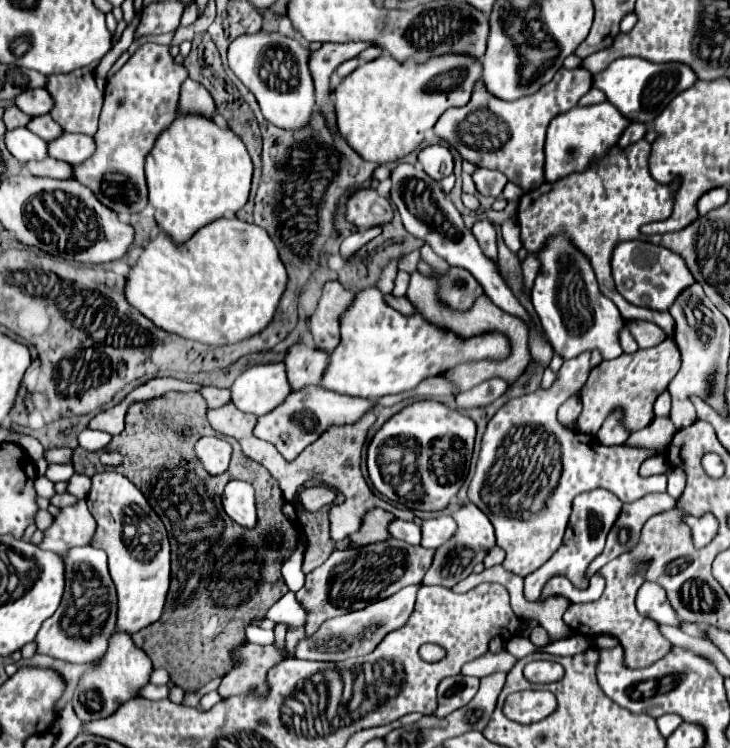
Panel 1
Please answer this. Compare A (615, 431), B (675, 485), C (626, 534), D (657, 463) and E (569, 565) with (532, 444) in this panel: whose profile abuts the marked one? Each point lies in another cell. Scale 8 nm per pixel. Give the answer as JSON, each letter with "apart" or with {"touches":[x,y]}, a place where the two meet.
{"A":{"touches":[607,445]},"B":{"touches":[666,482]},"C":{"touches":[644,495]},"D":{"touches":[651,475]},"E":{"touches":[569,519]}}

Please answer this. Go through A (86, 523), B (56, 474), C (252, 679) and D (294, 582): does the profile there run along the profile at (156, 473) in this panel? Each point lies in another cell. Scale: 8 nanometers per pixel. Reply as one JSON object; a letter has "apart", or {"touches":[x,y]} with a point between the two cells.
{"A":"apart","B":"apart","C":{"touches":[232,655]},"D":{"touches":[281,566]}}

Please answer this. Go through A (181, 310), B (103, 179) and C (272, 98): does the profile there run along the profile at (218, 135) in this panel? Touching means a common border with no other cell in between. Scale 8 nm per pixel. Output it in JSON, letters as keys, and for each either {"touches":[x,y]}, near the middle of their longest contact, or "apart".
{"A":{"touches":[196,230]},"B":{"touches":[149,153]},"C":"apart"}

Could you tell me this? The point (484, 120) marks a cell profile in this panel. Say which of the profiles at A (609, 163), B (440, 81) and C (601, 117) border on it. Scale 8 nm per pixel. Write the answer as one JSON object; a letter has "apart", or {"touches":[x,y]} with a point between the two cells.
{"A":{"touches":[533,189]},"B":{"touches":[456,106]},"C":{"touches":[545,137]}}

